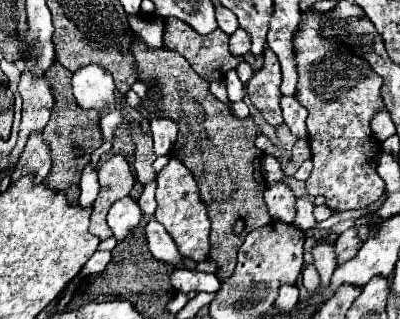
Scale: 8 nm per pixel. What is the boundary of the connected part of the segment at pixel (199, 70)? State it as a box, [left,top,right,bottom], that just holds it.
[164,18,242,82]

